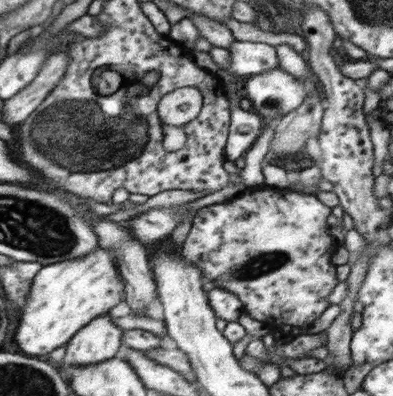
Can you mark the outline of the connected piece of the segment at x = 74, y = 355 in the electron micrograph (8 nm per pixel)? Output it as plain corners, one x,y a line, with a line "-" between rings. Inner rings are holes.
108,314
94,318
64,345
64,366
92,366
109,361
123,344
122,330

